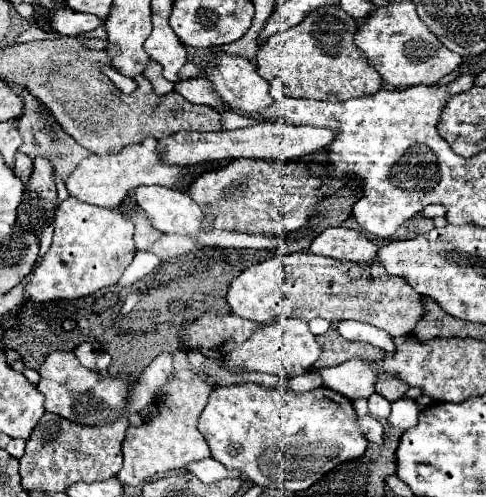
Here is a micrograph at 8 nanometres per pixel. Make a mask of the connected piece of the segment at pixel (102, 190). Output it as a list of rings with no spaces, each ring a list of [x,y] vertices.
[[[144,139],[142,143],[124,147],[122,151],[114,155],[90,155],[78,163],[78,167],[68,175],[66,179],[66,189],[72,197],[98,205],[98,207],[108,207],[108,209],[118,209],[122,199],[130,189],[142,187],[142,185],[162,185],[162,187],[172,187],[178,183],[178,179],[186,173],[184,167],[168,167],[160,161],[156,153],[156,139]]]

